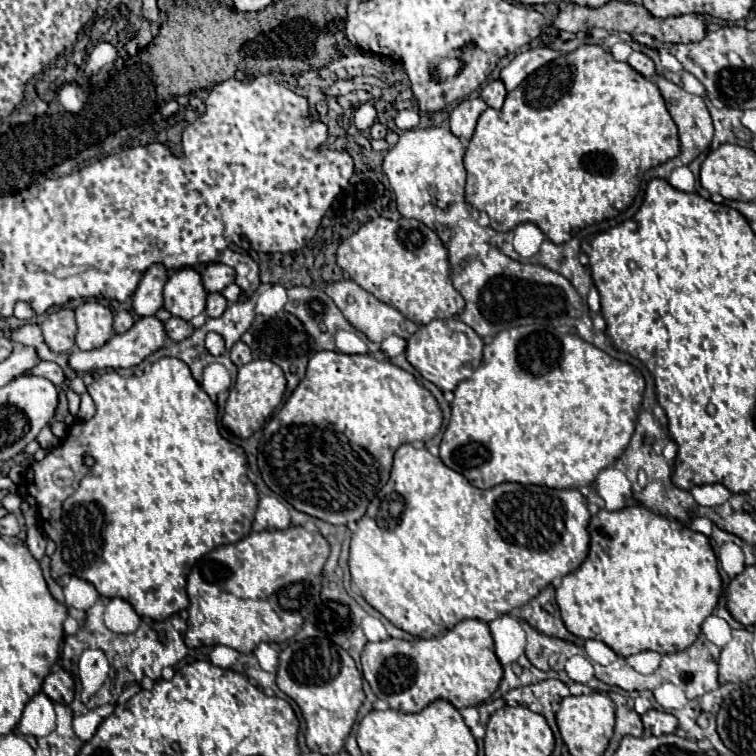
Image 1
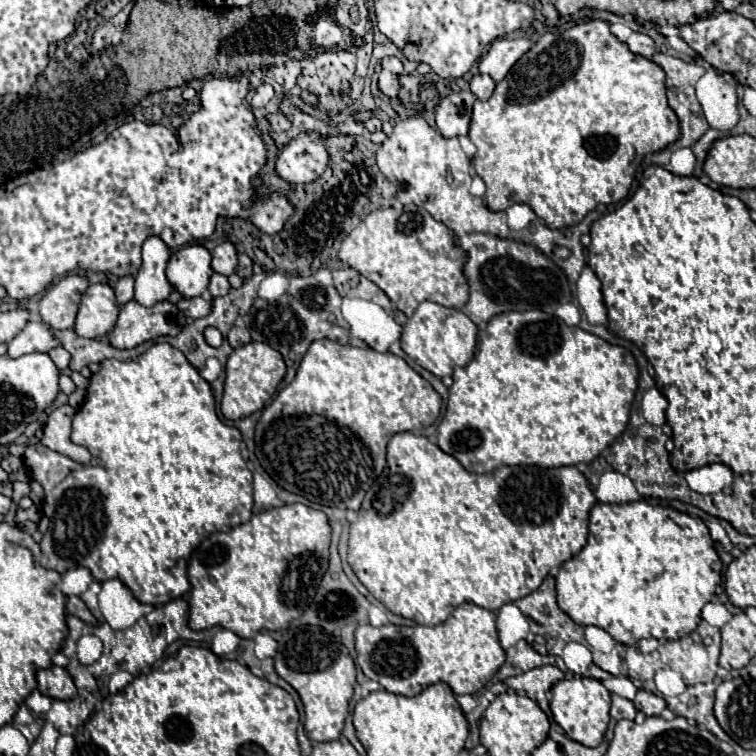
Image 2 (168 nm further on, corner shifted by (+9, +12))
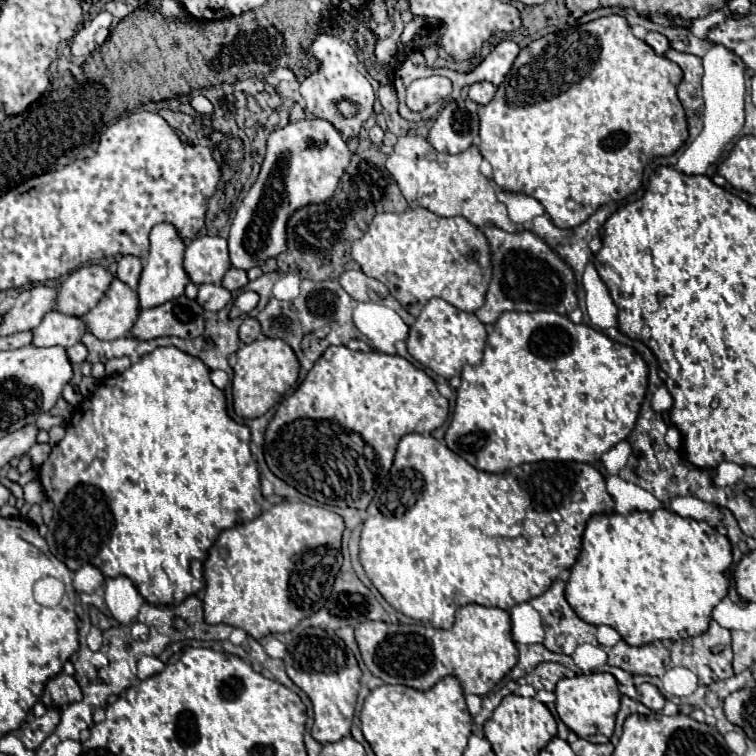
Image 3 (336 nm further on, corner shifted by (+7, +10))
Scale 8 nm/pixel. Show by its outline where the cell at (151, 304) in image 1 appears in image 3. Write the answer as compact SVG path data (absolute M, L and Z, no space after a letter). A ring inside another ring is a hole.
M167 222L157 224L151 230L151 250L149 250L147 260L145 260L139 288L137 288L141 310L155 308L163 302L169 302L171 298L179 298L185 292L185 286L189 284L189 276L183 268L183 252L185 252L183 238L179 236L179 232L173 224L167 224Z

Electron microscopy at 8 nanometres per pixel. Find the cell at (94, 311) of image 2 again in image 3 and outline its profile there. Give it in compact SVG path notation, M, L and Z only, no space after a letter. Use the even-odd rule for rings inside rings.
M115 278L101 302L85 314L87 328L101 340L117 340L129 334L139 316L139 298L133 288Z

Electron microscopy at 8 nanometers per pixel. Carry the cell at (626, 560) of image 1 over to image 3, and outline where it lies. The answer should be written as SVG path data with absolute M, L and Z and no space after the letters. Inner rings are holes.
M665 508L655 510L653 516L649 512L635 512L631 516L597 514L587 522L583 532L581 556L571 568L565 596L581 620L615 628L631 646L653 640L683 640L699 636L709 628L711 610L727 596L729 576L725 572L729 572L731 562L727 536L721 536L707 522L681 518Z

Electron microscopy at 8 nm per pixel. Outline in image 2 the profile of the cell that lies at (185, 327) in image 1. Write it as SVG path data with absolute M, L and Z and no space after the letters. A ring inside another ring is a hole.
M193 298L193 300L181 300L177 302L177 308L183 312L187 318L203 318L209 314L209 300L203 298Z

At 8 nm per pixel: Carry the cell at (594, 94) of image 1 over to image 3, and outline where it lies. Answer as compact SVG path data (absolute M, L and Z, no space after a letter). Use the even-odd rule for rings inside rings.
M617 14L579 24L561 34L547 34L525 46L499 84L495 98L479 108L479 148L493 166L493 180L503 190L537 198L559 228L575 228L599 206L631 196L641 186L645 164L651 158L677 152L687 140L687 124L689 138L695 138L703 126L701 58L677 50L669 50L665 56L655 54L645 40L635 38L627 20Z

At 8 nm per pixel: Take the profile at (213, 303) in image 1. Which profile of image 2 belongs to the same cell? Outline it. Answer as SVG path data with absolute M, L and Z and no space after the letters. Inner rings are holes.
M213 274L213 276L211 276L211 282L209 282L209 294L211 294L213 298L217 298L217 296L225 296L227 292L229 292L227 276Z

